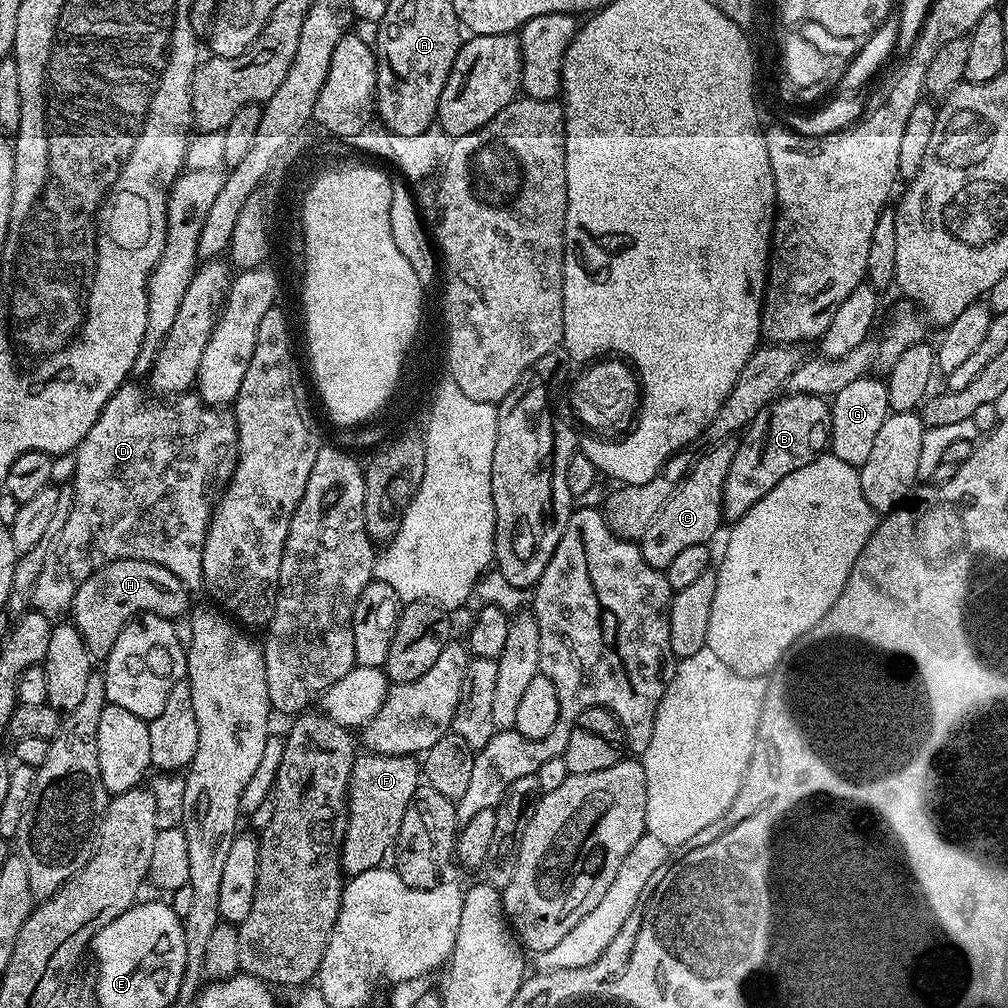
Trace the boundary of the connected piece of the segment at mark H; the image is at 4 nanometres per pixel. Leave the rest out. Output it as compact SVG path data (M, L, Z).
M115 560L92 572L72 599L71 623L80 632L92 658L106 658L118 638L118 634L138 615L152 612L155 616L180 618L189 611L190 589L166 566L158 566L145 560Z

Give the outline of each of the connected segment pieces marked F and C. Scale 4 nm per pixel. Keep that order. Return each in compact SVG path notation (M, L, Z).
M365 751L357 755L348 783L348 825L340 847L340 866L349 877L381 867L389 859L406 806L422 784L422 768L416 756L383 756Z
M725 442L708 449L697 460L691 472L680 481L676 493L662 506L662 510L650 522L646 534L638 543L642 558L652 568L667 570L670 561L690 546L708 544L711 536L725 523L722 492L726 486L726 474L730 474L730 462L734 462L736 444Z

